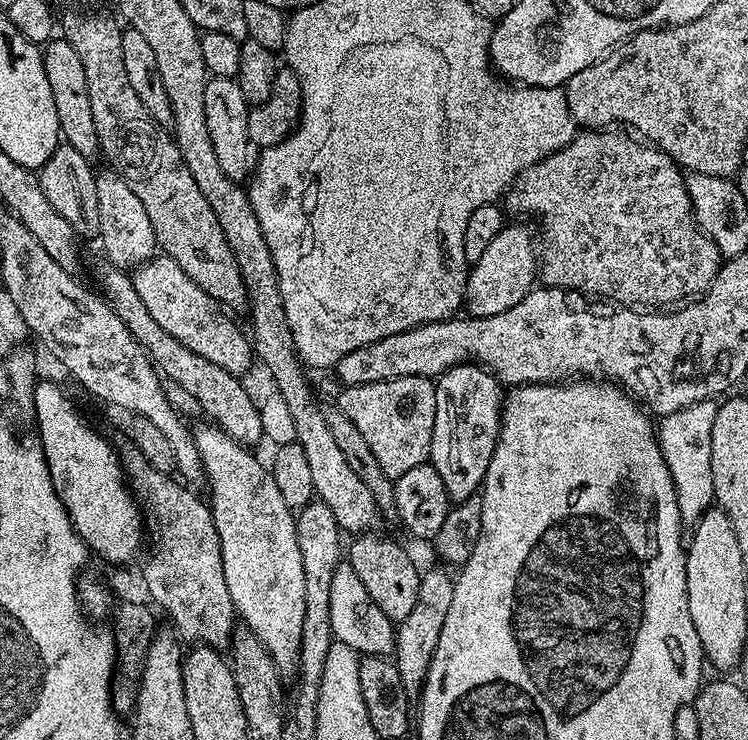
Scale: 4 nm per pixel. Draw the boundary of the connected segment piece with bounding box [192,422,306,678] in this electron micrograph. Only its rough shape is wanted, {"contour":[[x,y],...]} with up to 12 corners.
{"contour":[[192,428],[226,590],[281,677],[300,666],[295,513],[251,447]]}

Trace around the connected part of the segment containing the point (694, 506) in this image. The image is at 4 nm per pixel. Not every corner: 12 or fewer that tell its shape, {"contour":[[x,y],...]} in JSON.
{"contour":[[711,403],[663,421],[664,455],[680,518],[713,507]]}

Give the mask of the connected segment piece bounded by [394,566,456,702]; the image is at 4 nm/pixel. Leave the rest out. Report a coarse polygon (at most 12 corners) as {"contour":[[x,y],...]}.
{"contour":[[421,575],[418,602],[394,632],[394,663],[420,699],[456,581]]}

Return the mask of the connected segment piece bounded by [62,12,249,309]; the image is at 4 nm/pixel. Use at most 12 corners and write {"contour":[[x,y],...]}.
{"contour":[[68,12],[103,159],[159,251],[210,299],[247,309],[218,214],[142,106],[104,12]]}

